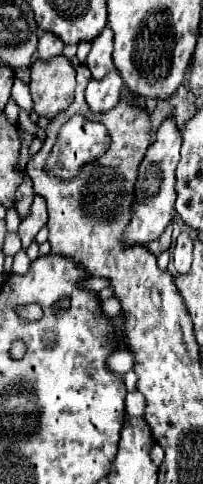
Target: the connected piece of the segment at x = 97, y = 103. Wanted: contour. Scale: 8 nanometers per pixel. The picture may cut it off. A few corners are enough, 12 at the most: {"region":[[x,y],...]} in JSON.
{"region":[[114,68],[102,80],[90,80],[86,102],[106,112],[120,100],[124,82]]}

